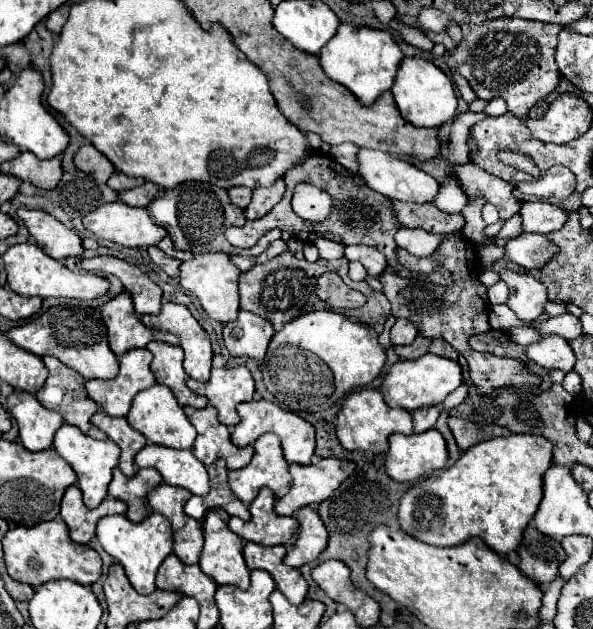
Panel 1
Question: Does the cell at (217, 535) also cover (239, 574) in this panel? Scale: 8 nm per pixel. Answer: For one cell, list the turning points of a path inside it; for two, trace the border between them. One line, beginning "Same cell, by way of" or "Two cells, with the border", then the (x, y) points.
Same cell, by way of (223, 547), (228, 562)

